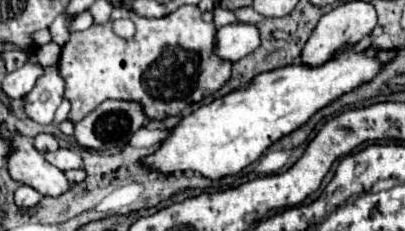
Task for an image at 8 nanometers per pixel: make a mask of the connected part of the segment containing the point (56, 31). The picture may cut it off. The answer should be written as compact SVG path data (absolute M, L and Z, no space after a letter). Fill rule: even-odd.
M58 17L48 29L50 29L52 41L56 41L58 45L60 45L60 43L66 43L66 39L68 39L68 27L66 27L64 17Z

